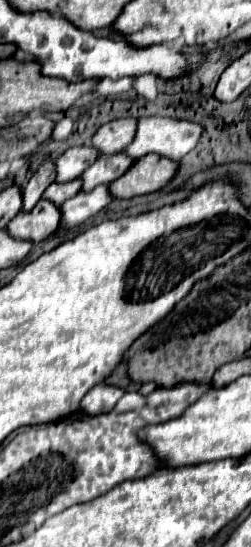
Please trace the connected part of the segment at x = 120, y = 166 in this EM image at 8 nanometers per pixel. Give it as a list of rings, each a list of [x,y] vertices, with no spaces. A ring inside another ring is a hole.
[[[117,152],[117,154],[103,154],[97,158],[97,162],[93,166],[89,166],[83,172],[83,190],[93,190],[99,184],[105,182],[113,182],[119,176],[123,176],[129,166],[135,162],[135,158],[127,156],[125,152]]]

